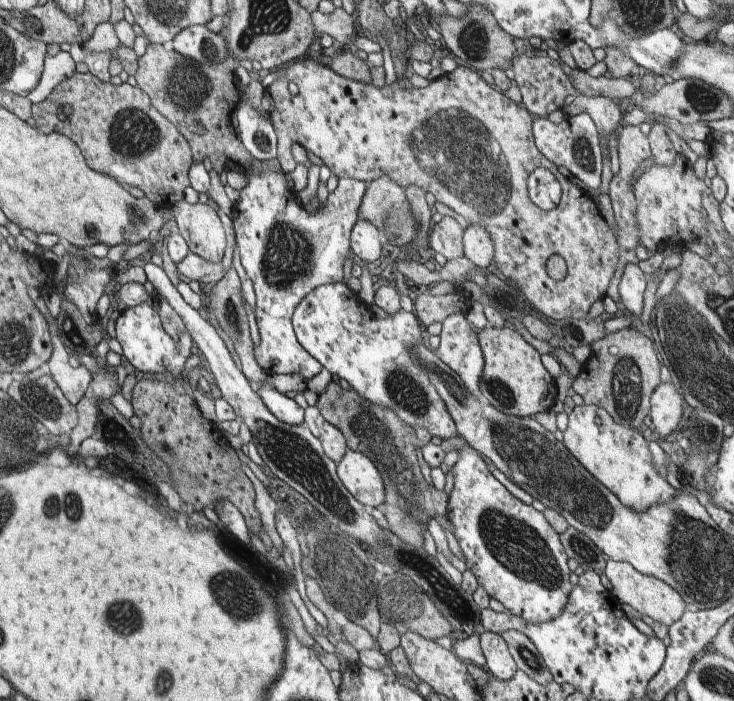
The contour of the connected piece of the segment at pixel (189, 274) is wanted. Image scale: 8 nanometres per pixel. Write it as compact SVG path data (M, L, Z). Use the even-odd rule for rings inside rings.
M189 253L176 263L179 276L186 280L196 280L199 284L216 284L224 278L228 269L224 269L222 263L211 263L200 258L196 253Z

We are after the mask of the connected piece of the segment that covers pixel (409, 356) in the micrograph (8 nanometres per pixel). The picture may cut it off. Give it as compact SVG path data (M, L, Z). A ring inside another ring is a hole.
M346 283L320 285L302 299L293 314L293 329L301 345L331 374L338 374L346 386L350 386L361 397L371 403L391 408L407 425L414 430L423 426L432 436L448 439L458 436L457 425L436 387L429 379L426 369L419 363L419 357L413 354L422 343L420 319L415 313L398 311L389 318L380 319L364 301L358 301L356 294Z

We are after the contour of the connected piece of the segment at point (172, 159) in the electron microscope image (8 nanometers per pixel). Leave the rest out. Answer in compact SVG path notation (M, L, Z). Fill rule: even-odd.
M75 73L63 80L52 90L46 100L31 106L32 118L36 128L44 134L60 133L73 139L85 154L85 161L99 173L109 175L122 186L140 188L151 201L164 208L170 208L175 202L184 199L184 190L188 188L188 170L192 164L192 152L184 134L178 132L177 126L165 117L146 91L128 83L120 85L102 82L92 73ZM64 105L71 108L67 119L59 117L59 111Z

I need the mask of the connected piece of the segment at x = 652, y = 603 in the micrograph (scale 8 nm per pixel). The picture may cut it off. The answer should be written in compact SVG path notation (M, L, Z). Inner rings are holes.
M607 559L605 575L612 585L612 594L619 600L620 604L630 604L634 610L650 616L656 622L662 622L668 627L672 626L688 610L685 600L679 592L676 592L675 588L656 577L642 574L626 561Z

